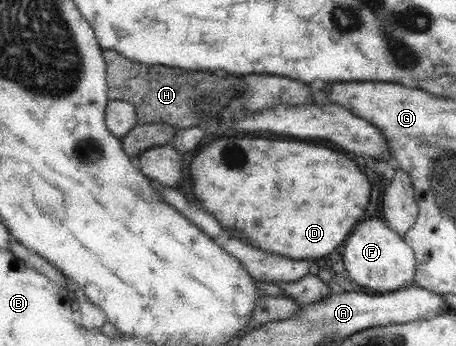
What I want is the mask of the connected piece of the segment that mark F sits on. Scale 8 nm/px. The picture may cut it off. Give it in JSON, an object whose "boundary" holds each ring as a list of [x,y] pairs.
{"boundary":[[[367,220],[357,225],[341,253],[351,280],[381,294],[403,289],[407,284],[412,286],[413,274],[416,274],[416,256],[413,256],[413,251],[411,245],[403,242],[400,233],[391,230],[386,222]]]}

